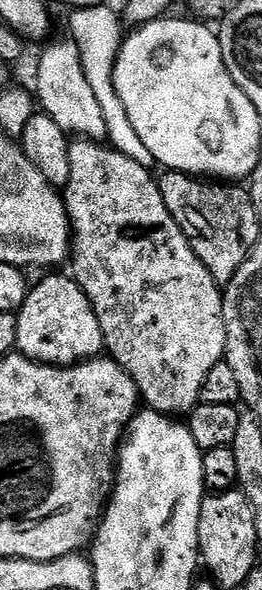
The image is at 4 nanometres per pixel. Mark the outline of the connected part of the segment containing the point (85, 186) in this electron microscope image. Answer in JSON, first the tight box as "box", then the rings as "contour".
{"box":[61,138,227,417],"contour":[[[76,138],[69,149],[69,181],[62,188],[61,198],[67,207],[68,221],[73,236],[73,250],[69,256],[69,267],[73,272],[73,278],[77,285],[89,297],[89,305],[93,305],[93,313],[97,313],[97,322],[101,324],[103,334],[103,346],[106,354],[114,359],[115,363],[129,375],[137,385],[140,400],[150,410],[157,411],[168,417],[187,417],[199,406],[203,397],[203,386],[205,377],[209,377],[209,369],[213,365],[224,362],[227,353],[227,342],[225,341],[225,317],[223,316],[223,291],[220,284],[205,269],[201,257],[193,253],[185,233],[177,225],[173,213],[165,205],[165,197],[161,197],[161,189],[156,176],[148,168],[137,165],[133,157],[125,157],[114,146],[103,147],[102,142],[94,139]]]}

